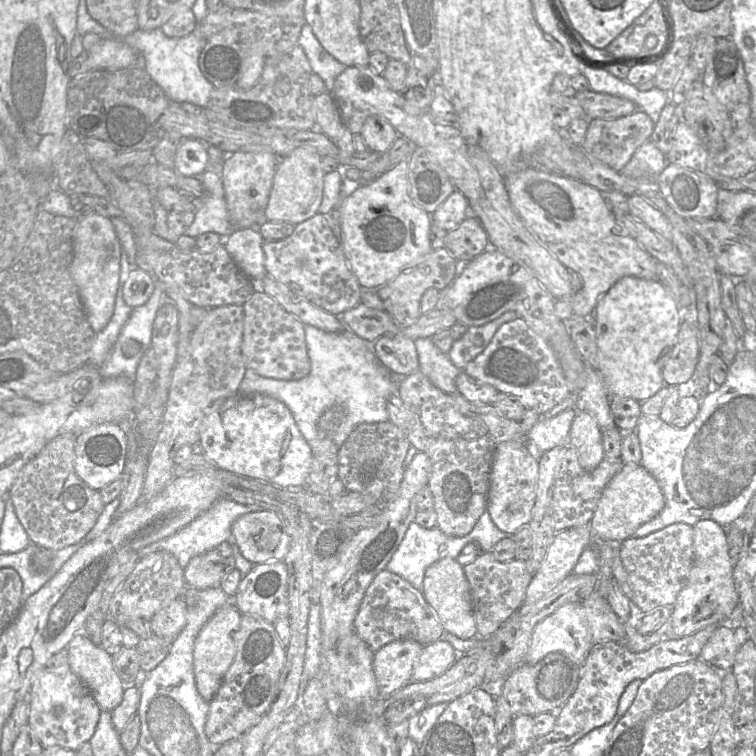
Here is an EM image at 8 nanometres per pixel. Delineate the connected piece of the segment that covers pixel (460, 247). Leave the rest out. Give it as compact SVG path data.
M469 214L454 230L447 232L445 248L458 261L472 261L490 248L488 235L479 220Z

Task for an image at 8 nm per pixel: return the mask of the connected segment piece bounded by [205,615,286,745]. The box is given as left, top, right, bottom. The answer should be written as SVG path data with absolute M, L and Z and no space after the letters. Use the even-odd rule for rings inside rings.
M242 615L239 630L234 635L235 657L226 672L221 686L209 704L205 734L213 745L222 745L243 736L268 712L274 702L282 671L286 662L286 647L281 643L274 625L258 617Z

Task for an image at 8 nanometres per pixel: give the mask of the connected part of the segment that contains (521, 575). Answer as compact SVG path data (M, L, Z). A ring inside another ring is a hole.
M491 551L481 552L463 569L470 587L477 637L488 638L521 606L532 574L524 561L513 559L510 562L499 562Z

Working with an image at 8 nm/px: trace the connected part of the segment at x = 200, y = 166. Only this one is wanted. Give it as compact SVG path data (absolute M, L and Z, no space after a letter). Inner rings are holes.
M182 138L174 160L174 170L182 176L199 177L210 166L207 145L195 138Z

